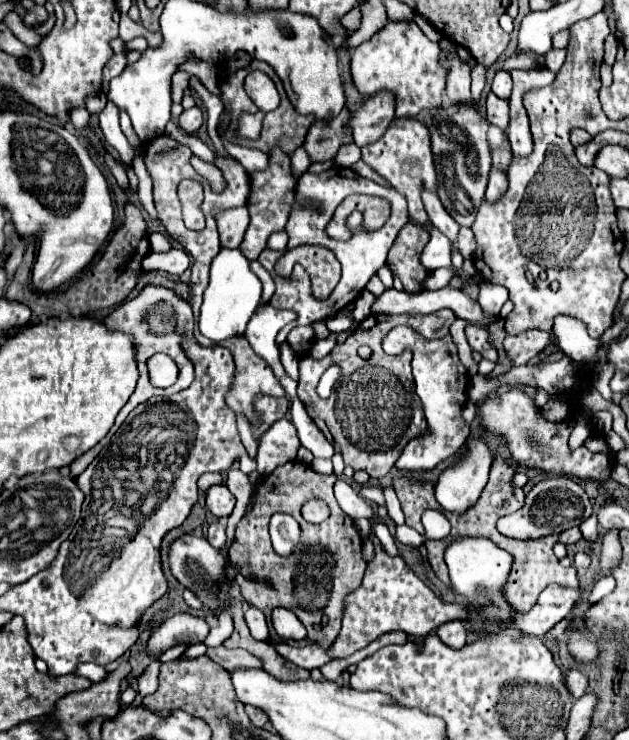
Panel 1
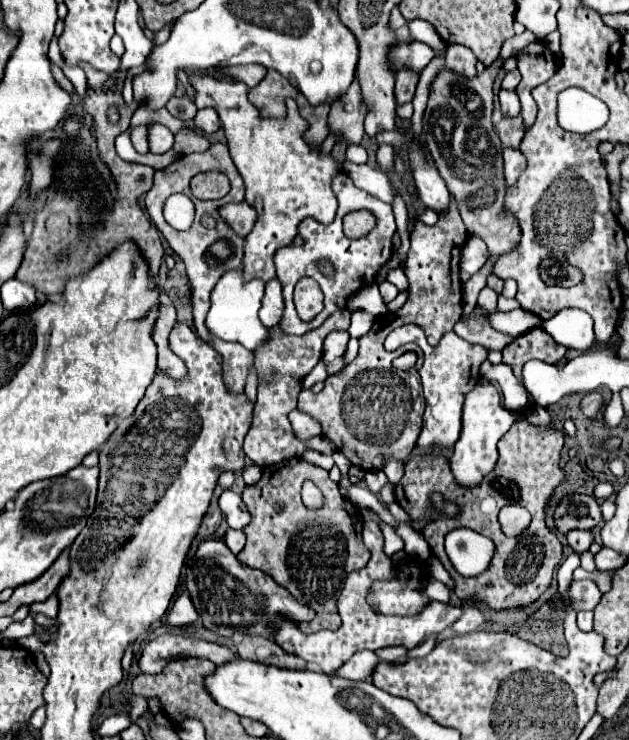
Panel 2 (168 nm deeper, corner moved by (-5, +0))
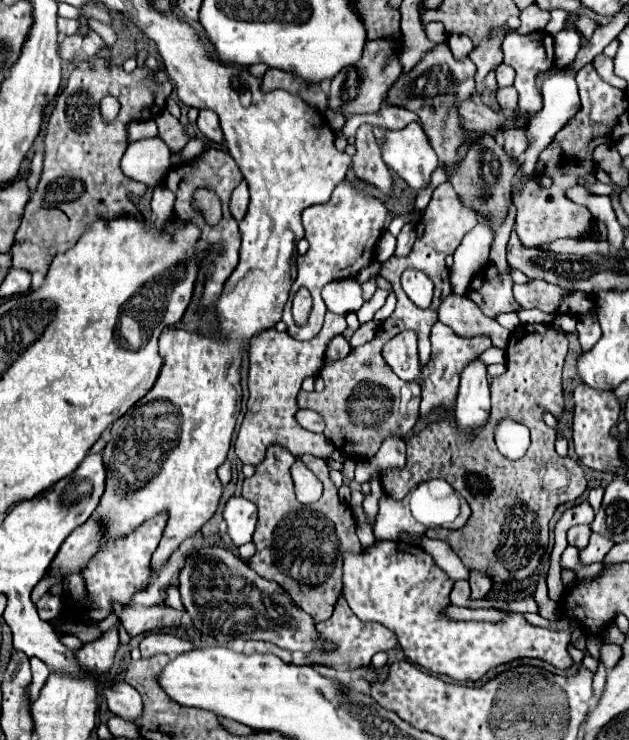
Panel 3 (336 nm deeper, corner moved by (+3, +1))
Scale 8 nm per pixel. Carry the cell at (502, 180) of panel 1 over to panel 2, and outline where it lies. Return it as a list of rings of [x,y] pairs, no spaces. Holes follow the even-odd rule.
[[[504,148],[502,152],[502,158],[504,158],[504,178],[506,178],[506,186],[514,186],[518,176],[522,174],[526,162],[524,162],[524,156],[520,154],[520,150],[508,150]]]

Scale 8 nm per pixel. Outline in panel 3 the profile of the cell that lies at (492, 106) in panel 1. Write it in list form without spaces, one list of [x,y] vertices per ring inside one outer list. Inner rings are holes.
[[[506,87],[506,89],[498,89],[496,93],[500,107],[506,109],[516,109],[518,107],[518,91],[514,87]]]

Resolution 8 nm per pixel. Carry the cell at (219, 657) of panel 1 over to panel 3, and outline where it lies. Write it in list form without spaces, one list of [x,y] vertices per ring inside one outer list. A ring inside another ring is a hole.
[[[150,633],[140,641],[142,657],[152,657],[152,655],[158,655],[158,653],[164,653],[168,657],[176,657],[176,655],[190,651],[192,647],[194,645],[190,641],[168,635],[168,633]]]

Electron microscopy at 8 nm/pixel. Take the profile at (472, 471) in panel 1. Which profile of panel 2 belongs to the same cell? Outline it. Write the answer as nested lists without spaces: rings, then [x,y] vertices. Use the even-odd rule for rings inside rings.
[[[480,380],[476,388],[468,394],[464,402],[464,416],[462,416],[462,434],[456,442],[450,458],[450,468],[454,474],[454,480],[462,488],[476,488],[482,484],[482,480],[496,468],[498,462],[498,450],[496,444],[502,438],[502,434],[508,432],[508,428],[518,420],[518,412],[510,412],[502,408],[500,394],[488,380]]]

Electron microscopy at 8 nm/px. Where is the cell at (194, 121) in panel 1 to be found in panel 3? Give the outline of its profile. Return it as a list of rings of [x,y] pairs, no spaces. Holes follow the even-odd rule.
[[[202,109],[200,115],[198,115],[198,129],[216,145],[222,145],[224,143],[224,137],[222,137],[222,129],[220,129],[220,121],[216,117],[214,111],[210,109]]]

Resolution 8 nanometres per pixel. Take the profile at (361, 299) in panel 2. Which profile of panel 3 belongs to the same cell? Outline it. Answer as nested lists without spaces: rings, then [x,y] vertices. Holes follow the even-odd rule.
[[[344,279],[344,281],[328,283],[322,289],[322,297],[324,297],[326,309],[336,313],[336,315],[356,313],[364,305],[360,283],[356,283],[354,279]]]

